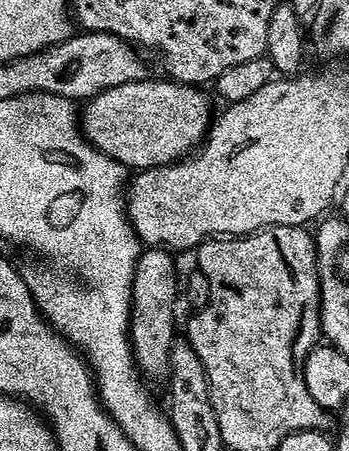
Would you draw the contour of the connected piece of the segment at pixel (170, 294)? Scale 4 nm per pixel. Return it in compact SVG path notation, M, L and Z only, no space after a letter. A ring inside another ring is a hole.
M146 247L136 261L132 277L132 297L130 298L130 347L134 351L134 361L139 372L147 380L158 379L170 370L170 350L176 338L174 332L174 306L180 303L180 275L174 268L175 256L160 247Z

